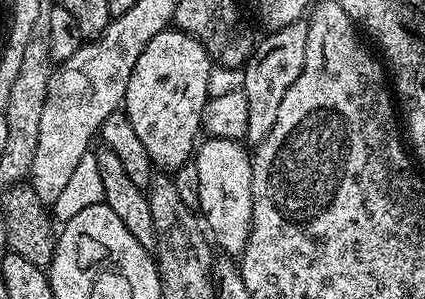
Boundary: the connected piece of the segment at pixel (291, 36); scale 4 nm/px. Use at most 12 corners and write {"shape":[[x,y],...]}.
{"shape":[[305,19],[257,41],[244,65],[245,139],[268,138],[304,70]]}

